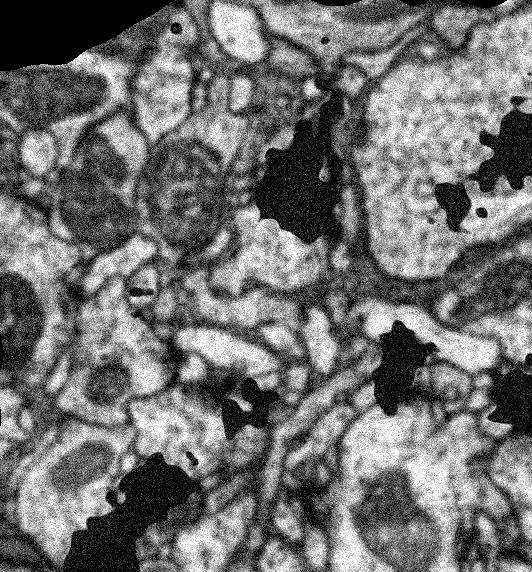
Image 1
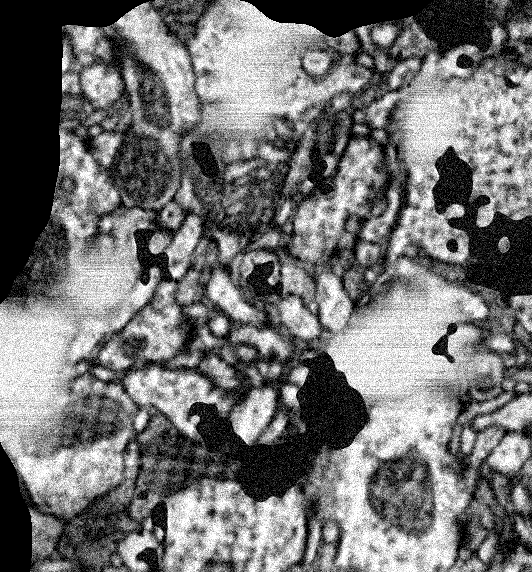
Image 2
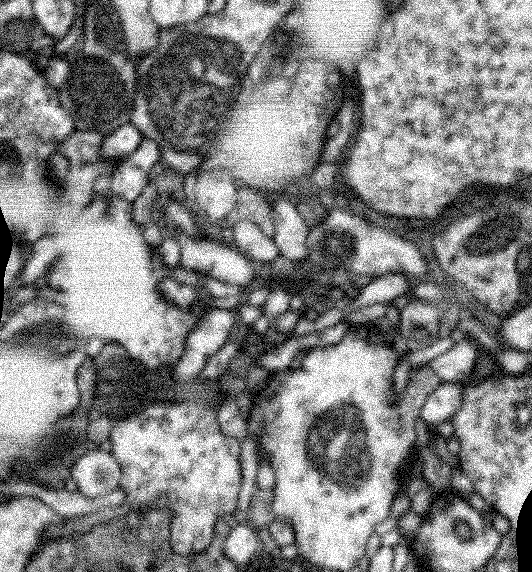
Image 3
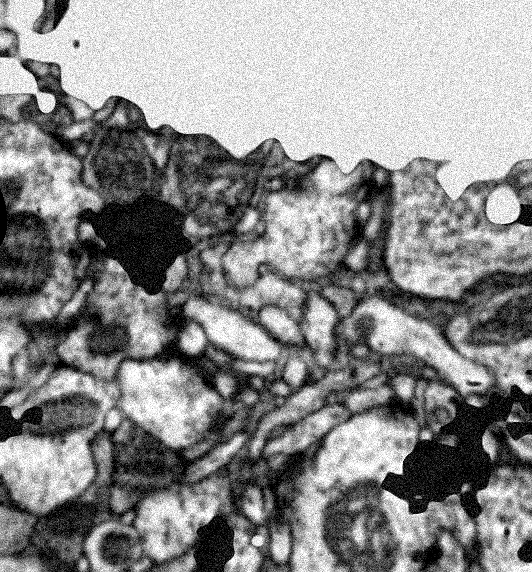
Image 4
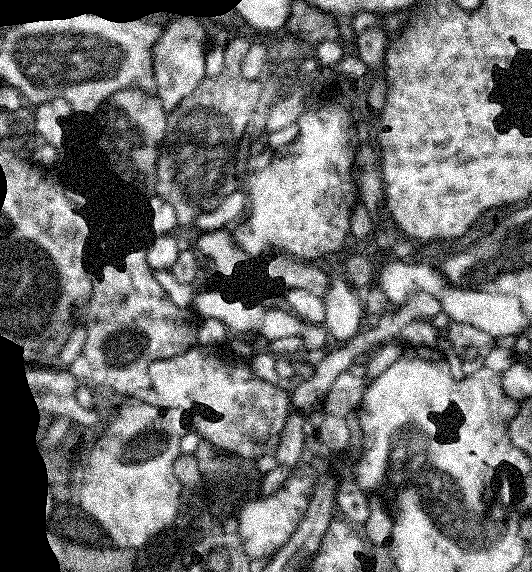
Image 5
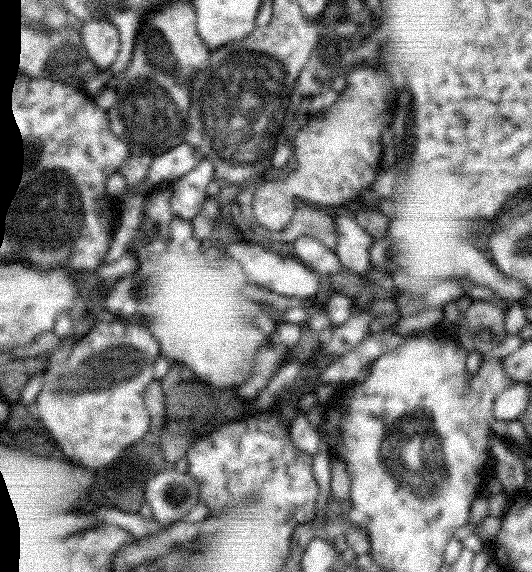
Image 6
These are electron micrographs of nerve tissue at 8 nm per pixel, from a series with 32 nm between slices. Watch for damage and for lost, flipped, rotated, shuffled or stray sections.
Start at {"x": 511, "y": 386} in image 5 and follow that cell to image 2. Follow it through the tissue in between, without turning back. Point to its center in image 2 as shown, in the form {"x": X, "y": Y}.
{"x": 521, "y": 414}

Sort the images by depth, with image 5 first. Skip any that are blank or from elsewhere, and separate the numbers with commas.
5, 1, 4, 6, 3, 2

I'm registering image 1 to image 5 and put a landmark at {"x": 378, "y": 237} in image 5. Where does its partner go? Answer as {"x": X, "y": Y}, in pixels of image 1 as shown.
{"x": 360, "y": 275}

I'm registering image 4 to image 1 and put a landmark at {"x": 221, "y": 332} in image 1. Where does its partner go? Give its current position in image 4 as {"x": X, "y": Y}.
{"x": 228, "y": 311}

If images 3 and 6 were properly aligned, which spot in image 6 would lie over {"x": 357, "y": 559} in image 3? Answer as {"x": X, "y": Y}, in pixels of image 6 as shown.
{"x": 436, "y": 564}

